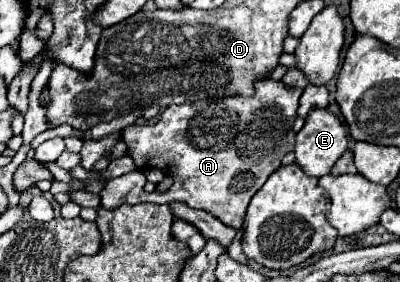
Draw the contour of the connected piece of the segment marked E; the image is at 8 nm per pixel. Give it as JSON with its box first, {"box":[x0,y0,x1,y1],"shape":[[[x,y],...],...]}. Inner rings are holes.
{"box":[295,108,349,176],"shape":[[[315,108],[309,112],[305,118],[305,126],[297,134],[295,142],[295,162],[305,170],[309,176],[325,176],[331,172],[333,164],[341,158],[341,154],[349,146],[349,136],[347,136],[347,126],[331,112],[331,110],[321,110]]]}

